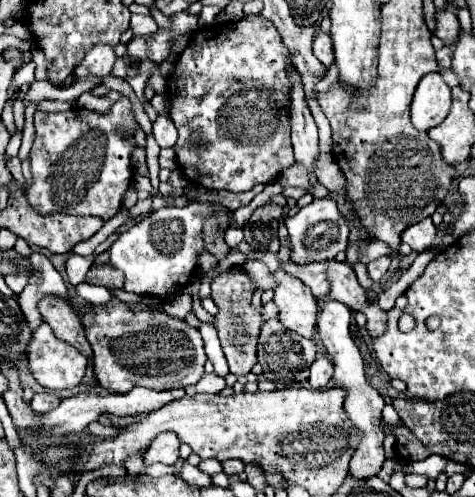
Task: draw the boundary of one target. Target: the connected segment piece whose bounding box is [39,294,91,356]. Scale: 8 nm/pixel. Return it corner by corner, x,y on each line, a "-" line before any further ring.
51,294
43,296
39,300
39,312
41,312
43,320
53,328
55,336
75,344
79,348
79,352
83,352
85,356
91,356
91,344
85,338
83,324
75,316
75,310
71,308
71,304
65,298
51,296

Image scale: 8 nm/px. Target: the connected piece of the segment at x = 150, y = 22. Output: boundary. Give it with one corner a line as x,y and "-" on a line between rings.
133,14
133,18
131,18
131,32
133,32
133,36
155,34
157,32
157,22
151,16

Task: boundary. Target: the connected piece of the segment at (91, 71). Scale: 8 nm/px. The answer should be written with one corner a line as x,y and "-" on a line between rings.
99,44
95,48
91,48
91,52
87,52
87,56
83,58
83,62
75,68
75,74
79,78
87,78
87,76
109,76
111,68
115,64
117,56
113,46
107,44

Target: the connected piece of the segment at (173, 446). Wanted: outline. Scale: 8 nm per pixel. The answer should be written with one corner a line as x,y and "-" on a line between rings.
163,432
163,434
159,434
153,442
151,442
151,446
149,446
149,450
145,452
145,456
143,456
143,462
145,462
145,466
151,466
151,464
155,464
155,462
161,462
161,464
175,464
177,462
177,458
179,458
179,440
177,440
177,436
173,434
173,432

